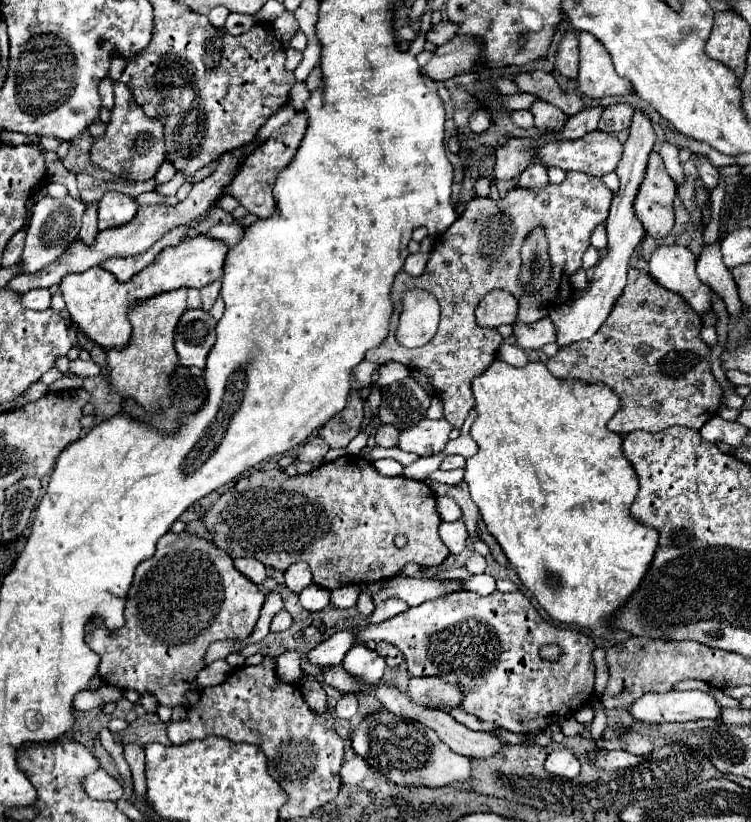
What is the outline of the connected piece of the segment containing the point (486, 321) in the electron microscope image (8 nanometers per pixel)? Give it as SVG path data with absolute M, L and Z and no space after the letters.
M492 290L484 296L476 308L476 320L484 328L498 328L502 324L514 324L518 312L518 300L506 290Z

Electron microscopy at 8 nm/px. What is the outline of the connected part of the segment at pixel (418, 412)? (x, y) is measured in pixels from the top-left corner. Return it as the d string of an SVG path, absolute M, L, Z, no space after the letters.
M404 378L382 390L382 406L378 410L378 418L384 424L392 424L398 430L406 430L416 426L430 408L432 396L414 380Z

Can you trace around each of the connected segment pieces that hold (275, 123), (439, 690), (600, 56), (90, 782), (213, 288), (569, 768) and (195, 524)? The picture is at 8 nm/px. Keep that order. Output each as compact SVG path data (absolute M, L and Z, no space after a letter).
M288 104L288 106L284 106L284 108L280 108L262 128L260 128L260 132L256 134L256 140L258 142L266 142L266 138L268 138L268 134L272 134L272 130L276 130L276 128L280 128L284 122L288 122L292 116L296 114L296 110Z
M410 678L408 696L414 702L432 708L460 706L460 692L454 686L448 686L442 678Z
M580 32L580 92L596 98L620 98L632 92L628 80L616 74L608 50L592 34Z
M102 768L88 774L82 780L82 786L84 786L84 792L94 800L116 800L122 796L122 786Z
M212 282L212 284L208 284L208 286L204 286L202 290L200 290L200 294L202 294L202 300L204 300L204 310L208 312L212 306L214 306L214 302L216 302L216 298L218 298L218 292L220 292L220 282Z
M558 748L558 750L548 754L546 770L550 774L556 774L556 776L562 776L562 778L574 778L580 772L580 760L572 750Z
M195 520L187 523L185 531L191 534L195 534L205 540L212 540L210 532L206 530L206 527L201 523L200 520Z

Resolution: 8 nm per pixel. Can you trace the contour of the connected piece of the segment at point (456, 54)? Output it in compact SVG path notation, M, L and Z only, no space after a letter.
M454 36L452 42L438 46L434 56L420 68L420 72L432 80L448 80L456 74L472 72L480 54L480 42L470 36Z

